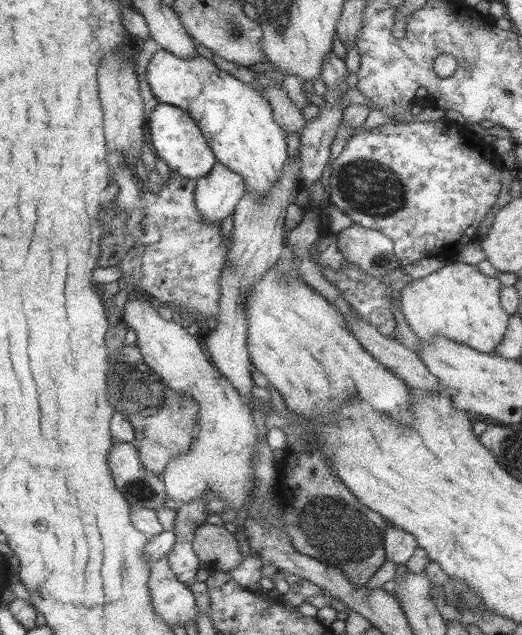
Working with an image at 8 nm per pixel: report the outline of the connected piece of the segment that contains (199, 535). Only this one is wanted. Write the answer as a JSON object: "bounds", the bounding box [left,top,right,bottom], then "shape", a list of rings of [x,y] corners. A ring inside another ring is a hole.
{"bounds":[193,523,245,571],"shape":[[[210,523],[200,524],[194,532],[193,552],[207,568],[216,571],[234,570],[245,556],[240,553],[234,533]]]}

